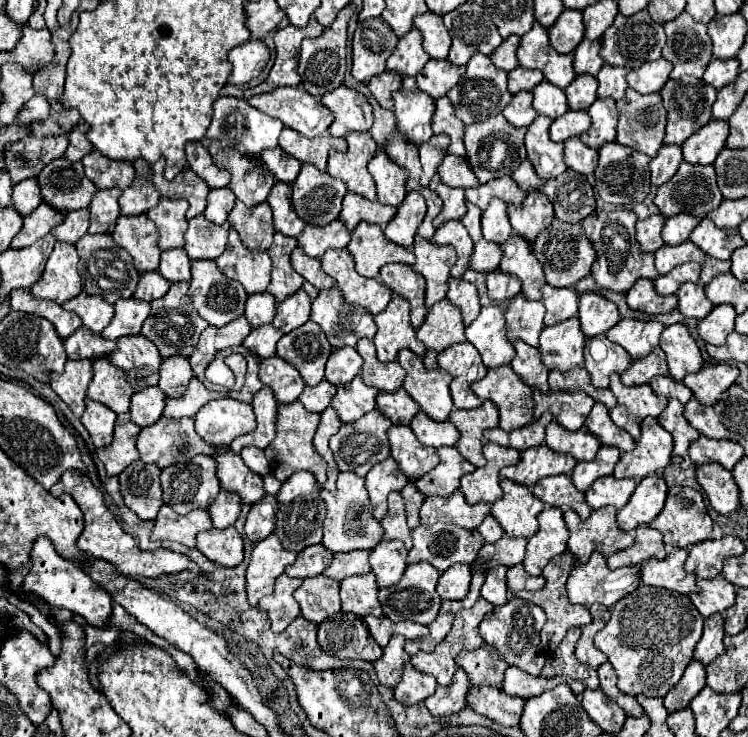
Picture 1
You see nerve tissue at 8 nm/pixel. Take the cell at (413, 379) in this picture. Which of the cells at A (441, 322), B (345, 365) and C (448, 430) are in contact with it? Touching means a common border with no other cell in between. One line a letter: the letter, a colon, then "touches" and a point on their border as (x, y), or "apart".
A: touches (426, 367)
B: apart
C: touches (431, 418)

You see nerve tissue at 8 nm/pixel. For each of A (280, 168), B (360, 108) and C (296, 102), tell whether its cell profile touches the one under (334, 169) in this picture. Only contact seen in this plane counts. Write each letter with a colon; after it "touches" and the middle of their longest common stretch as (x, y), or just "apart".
A: apart
B: touches (355, 131)
C: apart

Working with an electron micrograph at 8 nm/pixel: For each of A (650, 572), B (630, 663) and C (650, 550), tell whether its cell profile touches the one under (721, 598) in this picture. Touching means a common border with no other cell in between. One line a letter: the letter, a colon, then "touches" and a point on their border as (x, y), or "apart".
A: touches (696, 587)
B: touches (695, 607)
C: apart

